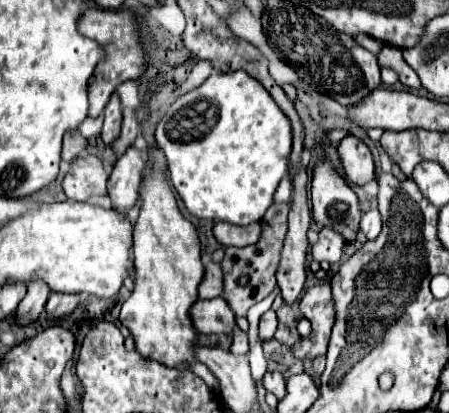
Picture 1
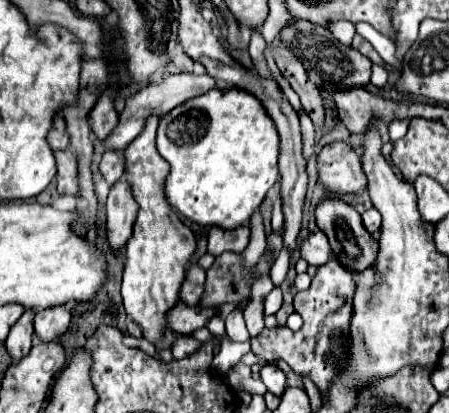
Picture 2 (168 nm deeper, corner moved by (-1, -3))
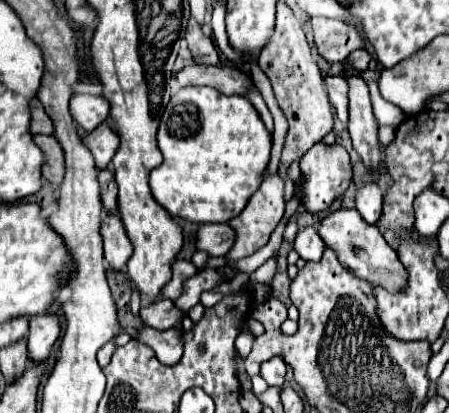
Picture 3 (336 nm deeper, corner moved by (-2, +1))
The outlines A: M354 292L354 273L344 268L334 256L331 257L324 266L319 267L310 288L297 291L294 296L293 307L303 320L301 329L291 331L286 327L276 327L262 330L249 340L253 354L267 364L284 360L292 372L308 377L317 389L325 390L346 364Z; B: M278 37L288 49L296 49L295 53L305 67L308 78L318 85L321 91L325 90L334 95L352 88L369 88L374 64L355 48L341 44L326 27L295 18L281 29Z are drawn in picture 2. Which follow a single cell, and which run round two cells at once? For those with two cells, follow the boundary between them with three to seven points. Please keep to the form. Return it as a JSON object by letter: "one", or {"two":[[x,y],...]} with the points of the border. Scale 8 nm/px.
{"A":"one","B":"one"}

